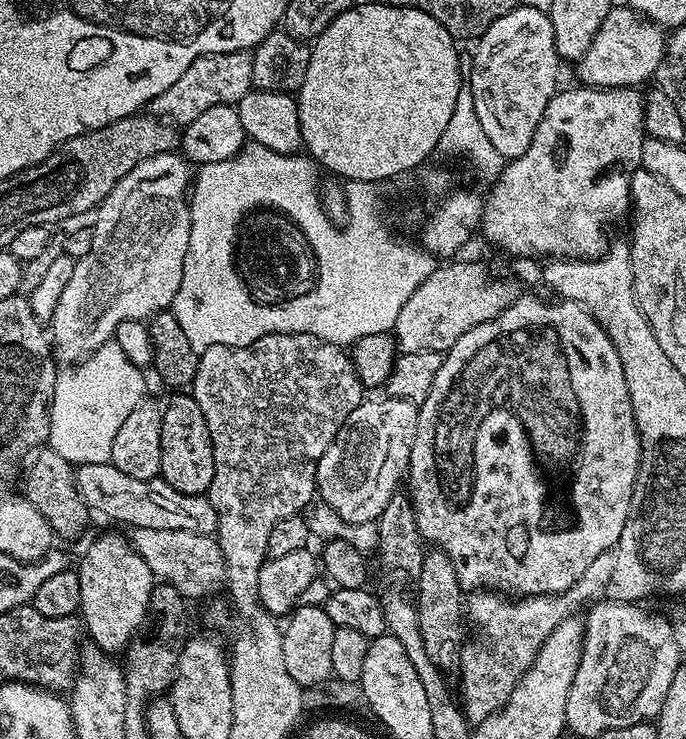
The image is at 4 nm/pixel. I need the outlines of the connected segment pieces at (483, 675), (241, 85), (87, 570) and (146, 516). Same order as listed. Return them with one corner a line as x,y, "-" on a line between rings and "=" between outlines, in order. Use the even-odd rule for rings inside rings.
616,548
604,551
590,562
586,573
582,574
570,590
558,595
536,595
515,599
516,602
506,602
507,599
495,591
478,590
471,595
471,599
467,599
466,610
469,619
471,616
486,634
480,642
472,645
469,643
463,647
458,671
459,677
462,676
462,708
469,723
480,723
504,707
517,682
532,667
541,646
556,626
571,617
576,608
594,596
601,597
600,594
607,591
617,562
=
248,50
199,56
194,62
184,65
184,73
178,78
178,82
170,85
161,96
152,99
151,111
161,118
167,118
173,125
185,126
212,106
239,104
240,99
254,88
252,57
253,53
=
108,532
84,552
78,565
81,580
79,615
91,641
109,654
123,653
141,631
148,613
154,577
150,566
124,536
=
82,464
76,468
76,485
85,503
93,513
101,512
112,520
132,524
133,529
190,530
194,534
211,536
216,531
216,507
207,495
191,496
174,490
162,478
143,480
122,474
111,464

